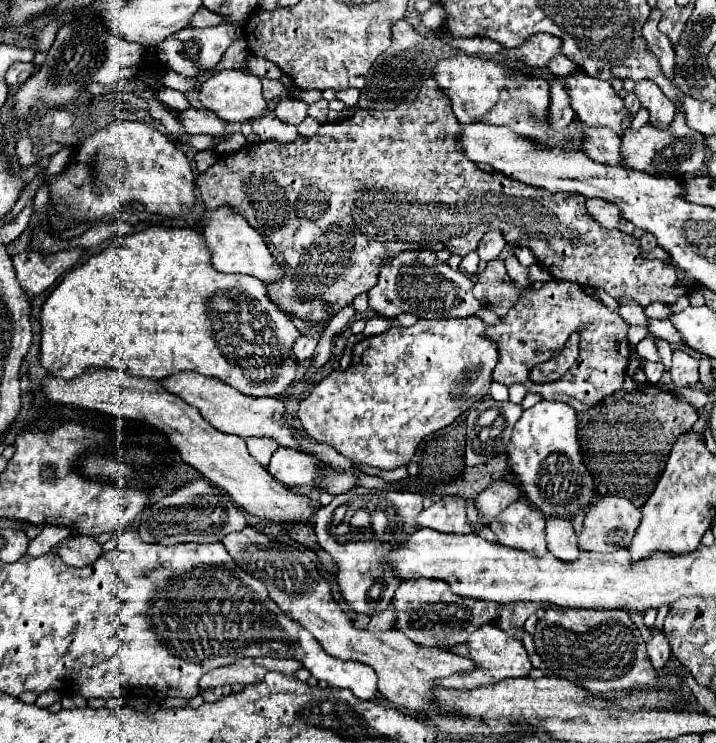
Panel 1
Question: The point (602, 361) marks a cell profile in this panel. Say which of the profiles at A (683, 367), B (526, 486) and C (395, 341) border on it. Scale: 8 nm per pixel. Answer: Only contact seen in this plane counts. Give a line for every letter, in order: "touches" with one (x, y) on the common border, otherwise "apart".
A: apart
B: touches (564, 403)
C: touches (497, 350)

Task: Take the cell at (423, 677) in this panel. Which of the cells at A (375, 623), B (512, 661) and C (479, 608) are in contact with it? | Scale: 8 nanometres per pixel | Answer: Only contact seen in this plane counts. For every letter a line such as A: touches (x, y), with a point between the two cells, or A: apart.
A: touches (366, 628)
B: touches (461, 655)
C: touches (413, 641)

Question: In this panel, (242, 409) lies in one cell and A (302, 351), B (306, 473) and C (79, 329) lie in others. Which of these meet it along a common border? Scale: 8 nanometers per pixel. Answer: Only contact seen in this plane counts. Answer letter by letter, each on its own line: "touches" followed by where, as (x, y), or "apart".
A: apart
B: touches (293, 448)
C: touches (219, 380)

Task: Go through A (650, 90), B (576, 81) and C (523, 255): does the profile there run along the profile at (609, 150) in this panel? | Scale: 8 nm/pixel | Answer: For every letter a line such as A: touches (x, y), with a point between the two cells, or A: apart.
A: apart
B: touches (605, 127)
C: apart

